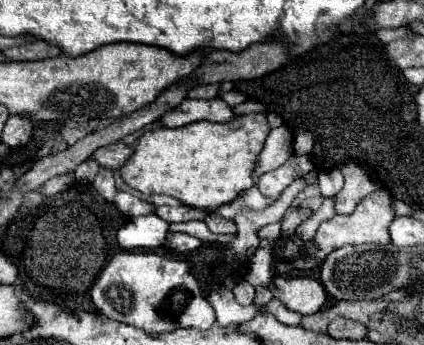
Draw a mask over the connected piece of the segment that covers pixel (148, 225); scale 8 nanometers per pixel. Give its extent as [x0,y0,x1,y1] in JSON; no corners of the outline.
[117,214,169,248]

